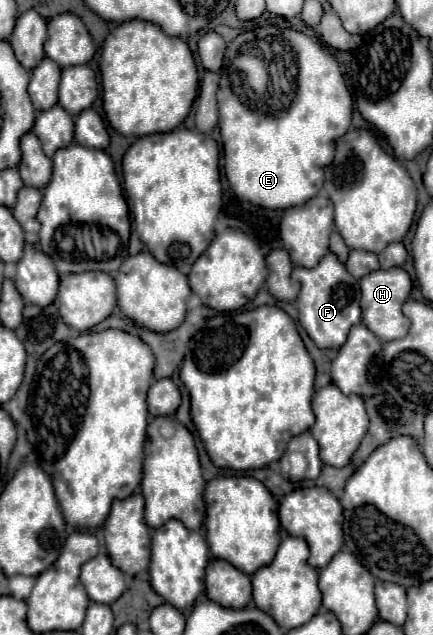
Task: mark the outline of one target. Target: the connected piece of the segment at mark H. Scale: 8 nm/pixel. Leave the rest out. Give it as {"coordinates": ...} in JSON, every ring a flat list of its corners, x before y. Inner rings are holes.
{"coordinates":[[378,269,368,273,366,277,362,277,360,281,360,309,362,309,362,323,372,329,372,333,376,333,376,337,380,337,380,341,392,341,392,339,400,339,408,333,410,329,410,321,404,317,402,313,402,305,408,299,412,289,412,281,410,275,402,269]]}

